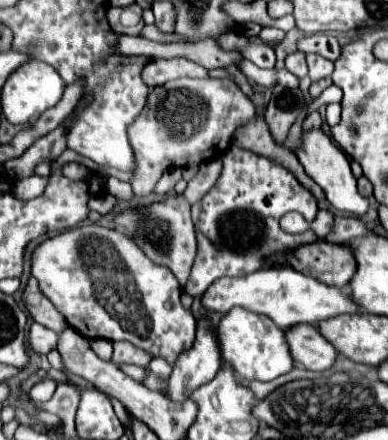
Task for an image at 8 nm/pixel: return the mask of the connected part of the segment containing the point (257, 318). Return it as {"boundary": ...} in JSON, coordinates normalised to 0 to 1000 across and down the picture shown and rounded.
{"boundary":[[[598,700],[567,727],[557,750],[572,786],[572,818],[593,823],[619,859],[696,868],[758,836],[758,814],[747,809],[747,786],[737,782],[737,750],[716,745],[691,718],[634,700]]]}

